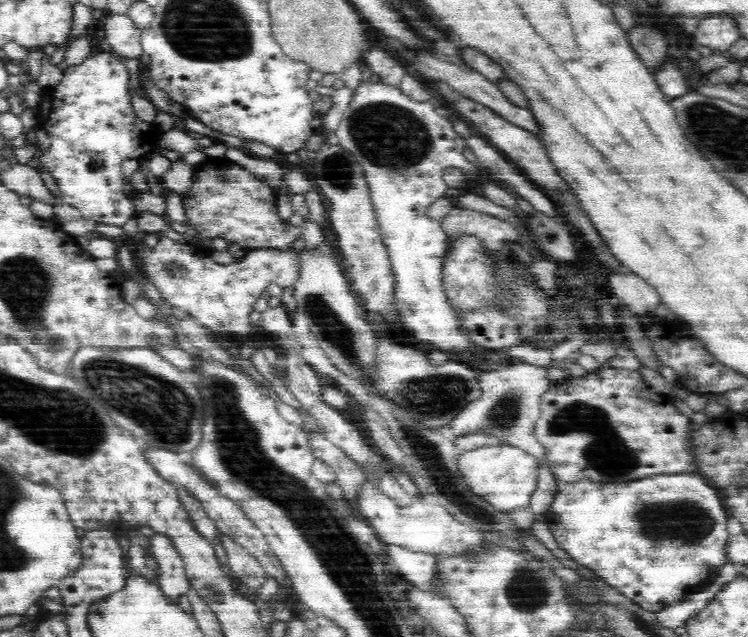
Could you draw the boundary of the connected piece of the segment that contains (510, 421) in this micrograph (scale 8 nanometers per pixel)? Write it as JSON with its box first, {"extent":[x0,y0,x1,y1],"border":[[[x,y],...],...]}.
{"extent":[448,362,553,462],"border":[[[511,362],[506,367],[490,373],[480,373],[482,396],[466,405],[448,425],[455,438],[468,436],[470,432],[485,432],[501,444],[508,444],[534,456],[538,462],[545,458],[545,448],[534,435],[534,424],[538,420],[540,401],[553,384],[548,380],[550,367]]]}

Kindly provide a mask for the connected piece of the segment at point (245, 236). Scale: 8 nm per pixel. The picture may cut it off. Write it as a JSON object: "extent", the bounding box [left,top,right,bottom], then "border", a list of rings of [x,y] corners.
{"extent":[183,156,303,252],"border":[[[207,156],[198,164],[194,168],[194,178],[189,194],[190,196],[183,197],[186,218],[194,230],[208,239],[222,239],[230,246],[237,244],[238,248],[245,252],[260,249],[288,252],[288,250],[292,251],[293,248],[296,248],[296,244],[300,244],[300,240],[303,240],[302,228],[290,226],[287,222],[283,222],[279,216],[274,188],[226,157]]]}

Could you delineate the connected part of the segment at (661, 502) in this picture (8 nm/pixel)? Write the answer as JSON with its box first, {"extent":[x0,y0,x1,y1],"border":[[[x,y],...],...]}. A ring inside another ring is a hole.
{"extent":[545,472,730,612],"border":[[[694,472],[660,474],[660,476],[648,476],[648,478],[631,480],[620,484],[602,484],[592,480],[567,482],[560,480],[557,482],[555,499],[549,511],[545,514],[548,526],[552,528],[551,532],[554,534],[555,541],[560,548],[569,554],[570,558],[593,570],[598,577],[602,577],[604,582],[608,583],[608,586],[616,589],[624,598],[630,599],[637,606],[642,607],[644,610],[650,610],[650,612],[660,612],[660,610],[672,606],[672,604],[684,600],[689,594],[700,592],[716,576],[714,572],[722,568],[724,564],[729,563],[726,559],[726,544],[728,544],[728,536],[730,536],[726,529],[726,520],[729,516],[730,514],[725,508],[721,496],[702,476],[698,476],[698,472],[696,474]]]}

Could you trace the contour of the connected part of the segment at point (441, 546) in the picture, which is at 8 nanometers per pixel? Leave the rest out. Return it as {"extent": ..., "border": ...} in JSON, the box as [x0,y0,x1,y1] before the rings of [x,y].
{"extent":[358,480,484,556],"border":[[[364,480],[358,494],[358,508],[381,542],[437,556],[456,556],[457,553],[472,552],[474,548],[480,548],[480,544],[484,544],[482,532],[456,521],[431,494],[423,492],[420,496],[413,497],[412,504],[401,507],[380,488],[372,486],[372,483],[374,482]]]}

